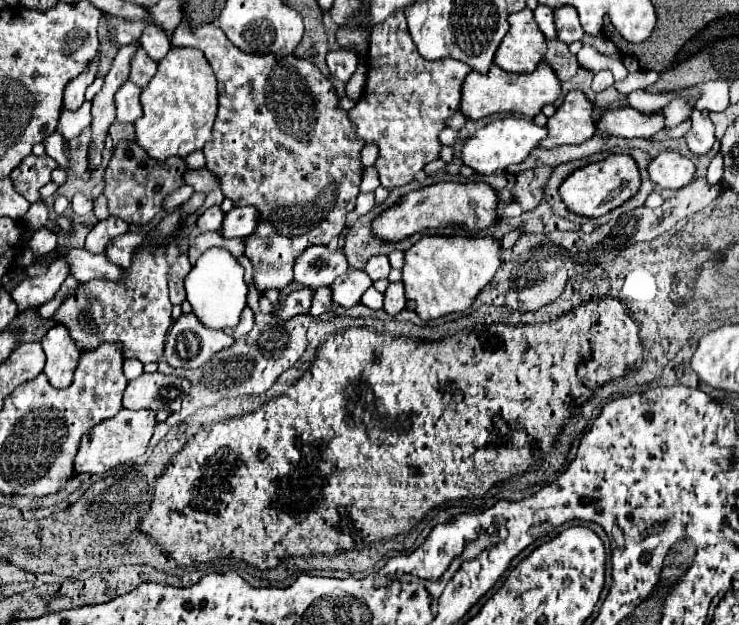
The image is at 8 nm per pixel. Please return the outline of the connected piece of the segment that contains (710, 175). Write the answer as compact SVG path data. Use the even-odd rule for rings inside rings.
M719 150L707 168L707 180L709 180L709 184L715 184L721 180L721 176L723 176L723 154Z

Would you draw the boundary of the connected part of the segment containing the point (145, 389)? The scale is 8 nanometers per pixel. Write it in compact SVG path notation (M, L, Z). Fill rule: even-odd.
M159 372L141 374L139 378L129 382L123 396L123 408L179 412L181 402L189 394L189 390L191 382L187 378L165 376Z

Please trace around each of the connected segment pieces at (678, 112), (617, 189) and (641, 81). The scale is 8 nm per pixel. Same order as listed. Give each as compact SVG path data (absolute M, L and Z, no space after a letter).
M673 100L669 106L663 108L663 114L665 114L665 128L673 128L677 126L679 122L687 120L691 116L691 106L693 102L685 102L685 100Z
M611 154L605 160L587 164L583 168L573 170L559 186L559 196L567 210L571 210L577 216L587 216L587 218L599 218L613 208L621 206L627 202L639 188L639 170L637 164L631 156L625 154Z
M639 70L635 74L629 74L623 82L615 82L613 86L623 92L623 94L629 94L629 92L635 92L637 88L647 88L651 84L655 84L659 78L657 72L647 72L647 70Z

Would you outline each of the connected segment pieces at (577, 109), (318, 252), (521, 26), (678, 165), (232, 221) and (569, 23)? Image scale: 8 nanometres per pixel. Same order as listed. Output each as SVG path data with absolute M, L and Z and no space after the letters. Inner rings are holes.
M569 92L563 104L557 108L555 116L547 122L547 138L539 146L561 146L561 144L581 144L595 134L593 124L593 104L583 92Z
M311 246L299 258L295 258L293 280L317 290L321 286L331 286L335 278L349 270L345 254L341 250L329 252L327 246Z
M529 8L511 14L509 24L511 24L511 28L499 46L499 54L495 54L495 64L501 66L509 74L531 74L547 52L547 40L533 18L533 10L529 10Z
M663 152L647 166L649 180L659 188L681 188L687 186L695 176L695 164L679 152Z
M239 206L235 210L231 210L225 220L223 220L223 230L221 234L225 238L247 238L249 234L255 232L257 224L259 224L259 212L251 206Z
M573 6L555 8L555 28L557 28L559 40L565 44L571 44L583 36L583 28L579 24L579 16L575 14Z

